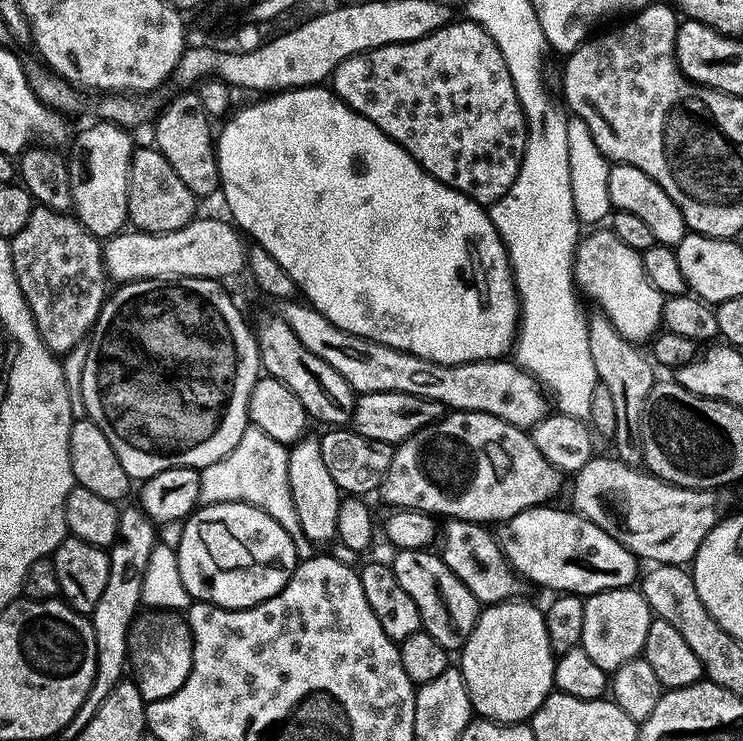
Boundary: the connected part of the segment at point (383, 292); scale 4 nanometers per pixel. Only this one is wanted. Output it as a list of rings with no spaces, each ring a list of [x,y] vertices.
[[[327,87],[293,88],[257,100],[260,100],[257,104],[248,104],[240,109],[237,107],[223,121],[224,129],[221,132],[219,129],[215,137],[219,191],[222,196],[224,192],[224,204],[228,207],[227,215],[231,223],[245,237],[253,236],[251,239],[264,247],[274,258],[274,262],[278,262],[278,266],[282,266],[282,270],[290,274],[299,295],[334,326],[355,336],[409,352],[418,358],[439,364],[469,364],[507,357],[516,343],[520,323],[520,297],[516,295],[512,267],[508,265],[508,252],[491,215],[466,194],[434,179],[409,152],[398,146],[398,142],[382,134],[382,130],[378,130],[374,122],[343,104],[336,93]]]

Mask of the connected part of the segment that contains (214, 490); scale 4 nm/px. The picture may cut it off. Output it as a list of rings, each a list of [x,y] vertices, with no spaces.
[[[248,427],[242,434],[238,446],[230,450],[226,458],[217,464],[199,469],[200,504],[249,504],[274,518],[282,530],[292,536],[297,557],[313,555],[313,541],[307,540],[300,528],[298,514],[290,494],[290,474],[288,473],[288,448],[282,442],[274,442],[270,434],[255,427]]]

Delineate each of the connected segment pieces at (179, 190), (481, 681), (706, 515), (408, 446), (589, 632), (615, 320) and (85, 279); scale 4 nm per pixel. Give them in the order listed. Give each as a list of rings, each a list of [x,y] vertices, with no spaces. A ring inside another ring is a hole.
[[[155,146],[137,147],[132,153],[128,175],[128,224],[141,232],[169,232],[186,226],[197,219],[198,197],[186,190],[182,178],[174,174],[174,166]]]
[[[524,598],[506,600],[502,604],[485,607],[476,620],[474,630],[468,635],[468,641],[459,649],[458,656],[460,656],[458,667],[472,703],[473,713],[477,717],[498,724],[531,721],[532,715],[554,691],[556,656],[550,646],[550,638],[546,634],[544,612],[532,604],[527,604]]]
[[[593,455],[592,460],[575,473],[571,511],[609,532],[641,561],[652,560],[648,562],[653,565],[691,565],[706,534],[722,519],[725,493],[668,484],[647,470],[609,456]]]
[[[452,410],[395,445],[390,470],[378,492],[384,495],[386,503],[392,504],[393,509],[426,512],[435,518],[469,520],[492,526],[495,520],[506,522],[526,510],[547,505],[551,501],[548,499],[559,490],[560,480],[560,471],[542,458],[538,446],[534,446],[531,435],[525,429],[494,414]]]
[[[629,586],[596,592],[584,600],[582,638],[578,646],[586,650],[586,655],[603,672],[617,672],[626,662],[637,659],[643,653],[646,630],[650,630],[653,618],[653,610],[639,587]]]
[[[592,230],[576,245],[574,253],[574,279],[577,289],[585,297],[596,300],[595,307],[607,316],[627,340],[651,341],[661,327],[665,297],[652,285],[643,268],[641,253],[630,250],[622,238],[610,230]]]
[[[36,206],[33,207],[26,226],[22,226],[22,230],[18,230],[18,234],[10,238],[10,247],[16,281],[26,298],[44,345],[54,354],[67,354],[73,348],[81,347],[96,324],[98,314],[110,292],[108,273],[104,271],[101,241],[90,234],[90,230],[82,227],[75,215]]]

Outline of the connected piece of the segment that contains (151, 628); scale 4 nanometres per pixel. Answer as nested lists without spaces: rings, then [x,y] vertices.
[[[176,610],[141,611],[128,631],[127,667],[145,702],[177,692],[192,669],[192,632],[187,619]]]

